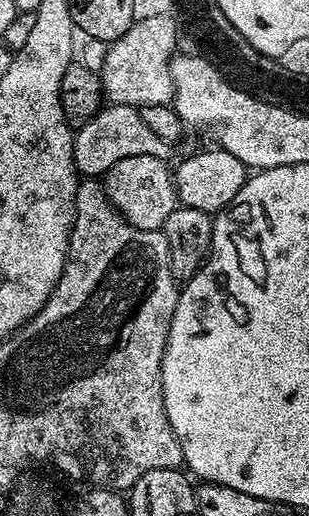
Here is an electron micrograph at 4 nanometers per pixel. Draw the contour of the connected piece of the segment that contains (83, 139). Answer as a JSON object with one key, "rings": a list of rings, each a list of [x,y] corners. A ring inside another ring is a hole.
{"rings":[[[108,104],[93,114],[83,125],[78,126],[73,133],[75,142],[73,143],[73,159],[75,160],[75,170],[84,178],[96,177],[102,178],[108,171],[109,167],[113,167],[113,163],[117,163],[117,159],[129,159],[133,155],[153,155],[164,159],[170,158],[172,146],[157,135],[153,135],[153,131],[149,131],[149,127],[145,127],[145,123],[141,123],[141,115],[138,108],[133,105],[113,105]]]}

